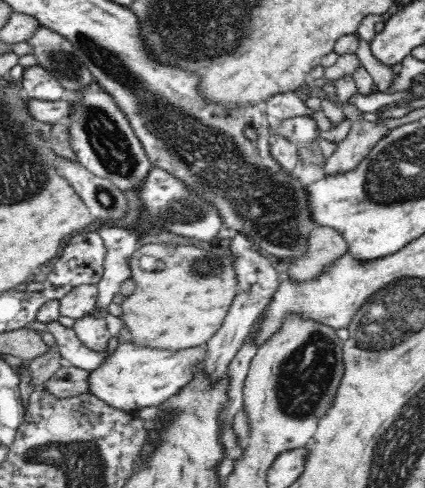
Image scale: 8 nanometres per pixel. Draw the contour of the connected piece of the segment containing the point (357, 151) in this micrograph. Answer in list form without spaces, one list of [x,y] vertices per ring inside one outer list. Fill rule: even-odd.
[[[353,104],[339,105],[344,108],[345,117],[350,119],[351,128],[347,137],[337,143],[336,152],[327,158],[324,165],[327,175],[353,171],[370,150],[393,130],[382,122],[366,121],[362,117],[362,112]]]

